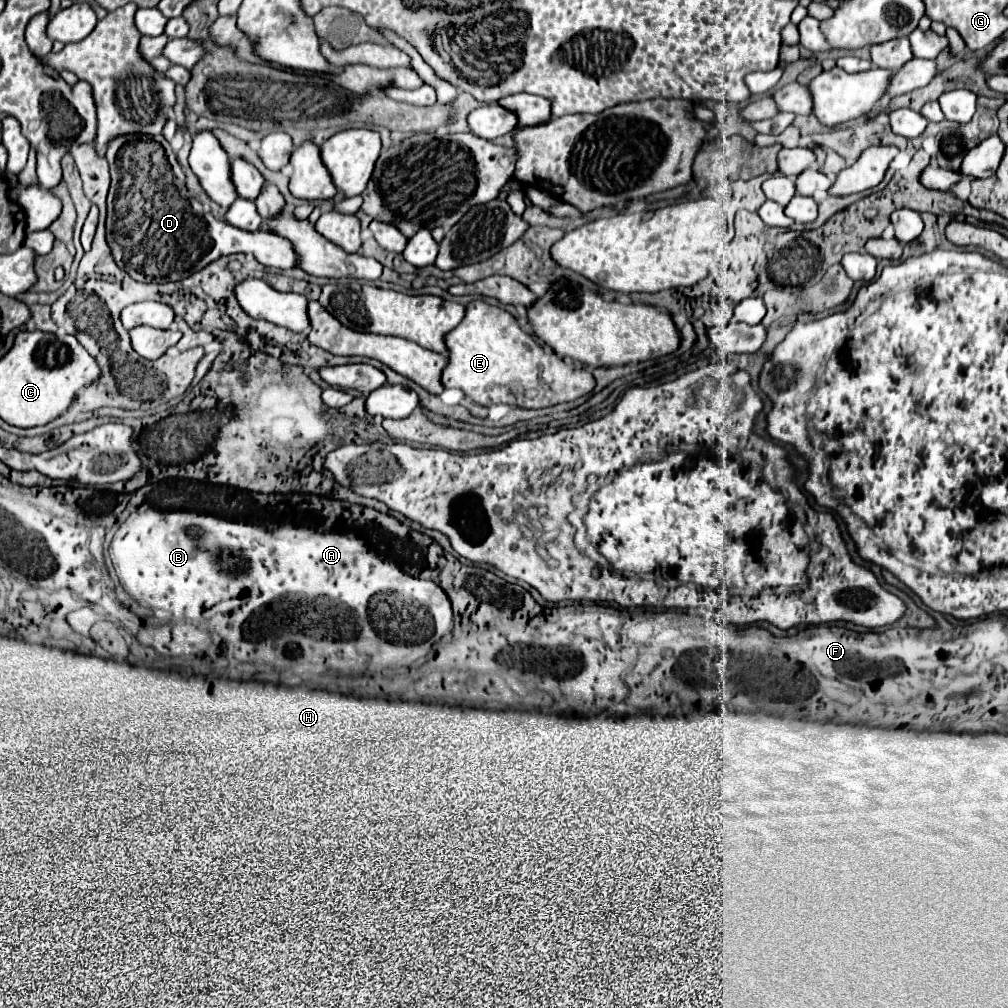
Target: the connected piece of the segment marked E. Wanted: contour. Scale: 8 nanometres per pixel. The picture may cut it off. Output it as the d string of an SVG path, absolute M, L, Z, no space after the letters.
M482 300L466 306L464 320L444 340L448 346L448 366L442 372L442 384L462 390L480 406L512 404L528 410L546 408L576 400L596 386L594 376L586 368L574 368L554 352L544 350L518 326L518 320L510 312Z

